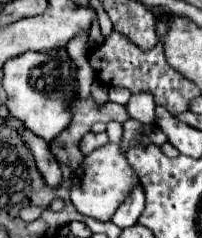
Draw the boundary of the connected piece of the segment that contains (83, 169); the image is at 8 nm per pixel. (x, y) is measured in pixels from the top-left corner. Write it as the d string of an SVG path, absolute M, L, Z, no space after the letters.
M108 121L106 133L110 137L108 145L92 151L84 157L82 165L74 173L74 187L72 187L72 203L83 215L106 222L111 220L124 197L130 193L130 189L138 183L136 173L128 165L126 157L120 153L120 137L122 137L122 125L118 121Z

